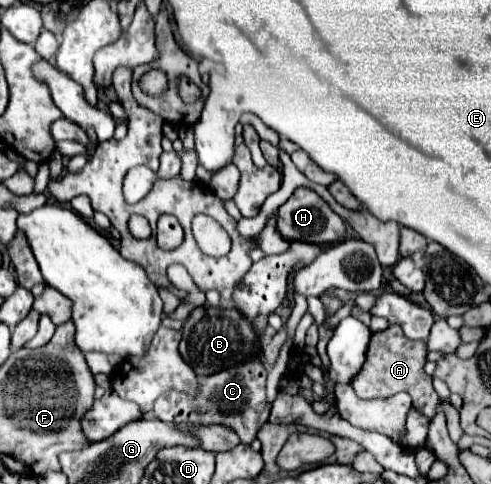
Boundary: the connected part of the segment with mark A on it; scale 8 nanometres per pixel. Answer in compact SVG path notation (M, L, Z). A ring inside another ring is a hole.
M390 325L386 331L372 335L370 347L366 353L366 363L360 369L360 373L352 379L352 387L361 399L390 397L392 393L406 391L412 397L412 405L420 413L424 413L426 417L434 417L438 413L440 397L432 387L432 377L426 375L426 371L424 371L426 355L428 355L426 341L410 341L404 337L400 327Z

